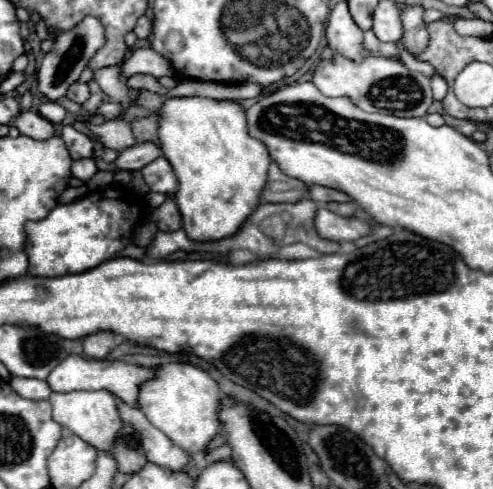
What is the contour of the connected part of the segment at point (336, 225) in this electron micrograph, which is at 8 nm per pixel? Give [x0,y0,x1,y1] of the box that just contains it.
[314,207,370,243]

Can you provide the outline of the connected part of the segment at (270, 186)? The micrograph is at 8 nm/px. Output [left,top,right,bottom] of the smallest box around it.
[262,161,306,203]

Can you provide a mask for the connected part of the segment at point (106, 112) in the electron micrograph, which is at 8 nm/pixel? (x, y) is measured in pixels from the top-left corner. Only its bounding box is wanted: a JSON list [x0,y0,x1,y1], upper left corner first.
[96,101,120,119]

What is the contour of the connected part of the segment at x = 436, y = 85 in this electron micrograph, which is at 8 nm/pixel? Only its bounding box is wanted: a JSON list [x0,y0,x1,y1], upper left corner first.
[432,73,448,99]

